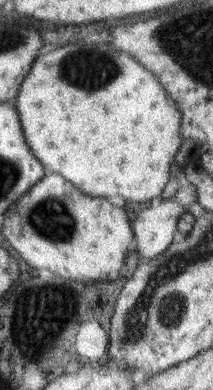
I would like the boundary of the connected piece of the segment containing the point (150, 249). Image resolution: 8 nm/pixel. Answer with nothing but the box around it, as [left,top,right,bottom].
[131,196,188,260]

